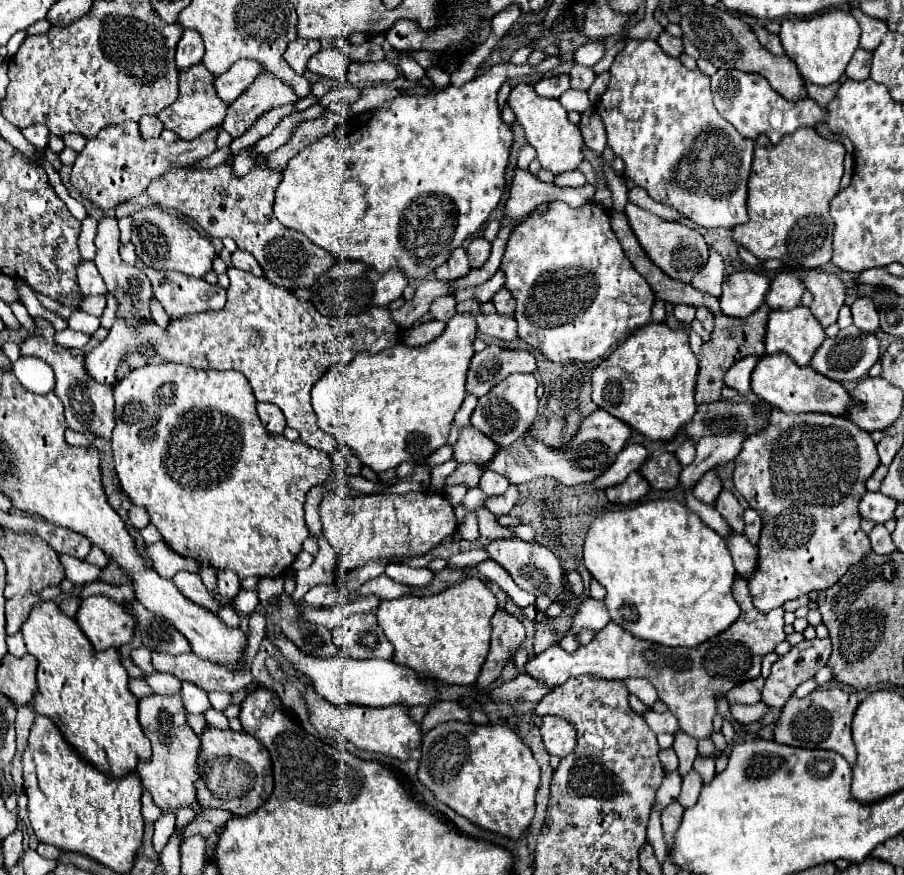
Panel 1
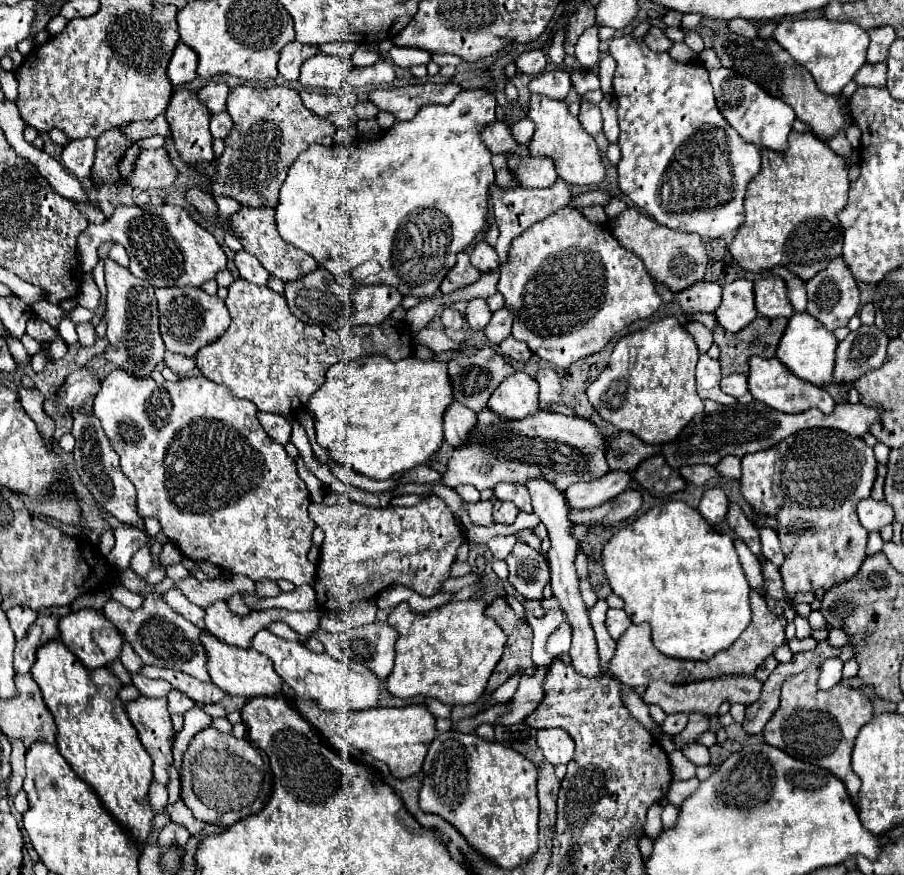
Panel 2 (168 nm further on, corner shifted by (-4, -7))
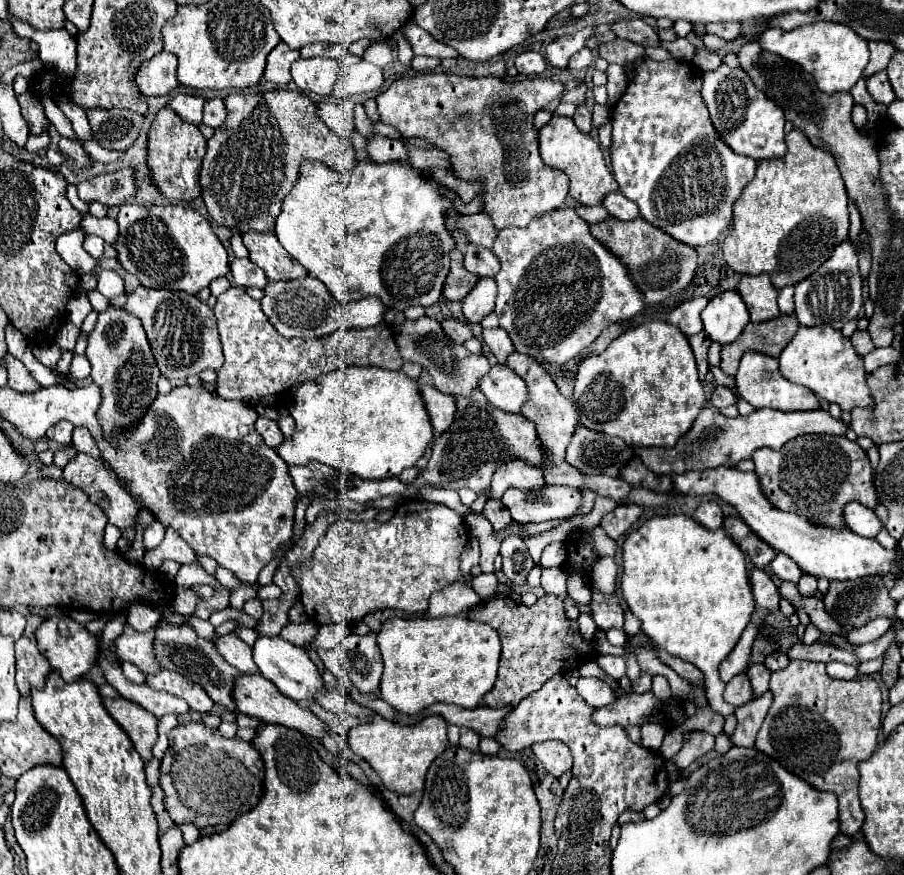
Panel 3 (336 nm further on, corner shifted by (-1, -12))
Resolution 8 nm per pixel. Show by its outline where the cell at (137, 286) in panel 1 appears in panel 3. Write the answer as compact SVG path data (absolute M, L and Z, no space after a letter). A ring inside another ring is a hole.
M109 306L99 314L95 330L87 336L87 360L91 362L91 378L101 388L101 404L97 418L103 428L103 436L111 446L117 446L117 434L133 428L157 396L159 368L153 360L147 336L139 318L131 318L123 308Z

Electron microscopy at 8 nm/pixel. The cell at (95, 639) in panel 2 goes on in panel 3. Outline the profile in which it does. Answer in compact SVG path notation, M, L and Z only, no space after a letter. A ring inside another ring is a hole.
M67 616L47 618L43 624L37 626L35 640L37 640L39 652L51 664L51 670L57 672L65 682L75 682L75 680L83 678L89 672L89 668L97 662L97 656L99 656L97 638L93 634L89 634L81 624L77 624L75 620L71 620Z

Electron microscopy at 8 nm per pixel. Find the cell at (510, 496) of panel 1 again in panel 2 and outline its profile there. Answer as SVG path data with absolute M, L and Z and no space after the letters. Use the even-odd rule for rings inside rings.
M494 501L494 523L502 523L502 525L512 525L518 513L520 513L520 511L516 509L516 505L514 505L514 503Z

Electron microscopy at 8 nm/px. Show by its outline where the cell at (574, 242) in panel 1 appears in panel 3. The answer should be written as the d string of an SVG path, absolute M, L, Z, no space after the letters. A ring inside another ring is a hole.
M573 208L547 212L525 228L499 230L493 252L501 262L501 270L495 276L499 288L495 314L499 316L499 326L507 330L517 352L527 354L539 362L565 364L567 360L583 352L601 334L603 328L633 318L645 306L643 294L633 284L629 270L623 266L623 262L619 262L619 258L615 258L591 236L589 226L585 222L579 222L579 216Z

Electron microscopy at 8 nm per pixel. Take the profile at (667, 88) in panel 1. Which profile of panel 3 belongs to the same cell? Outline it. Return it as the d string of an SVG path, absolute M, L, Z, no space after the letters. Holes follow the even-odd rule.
M673 58L663 62L643 60L635 68L625 94L613 106L611 114L613 136L609 154L619 192L637 202L639 212L647 222L689 246L705 246L729 232L733 204L741 190L755 178L757 168L755 160L735 154L725 146L719 134L715 134L699 90L701 78L685 62Z

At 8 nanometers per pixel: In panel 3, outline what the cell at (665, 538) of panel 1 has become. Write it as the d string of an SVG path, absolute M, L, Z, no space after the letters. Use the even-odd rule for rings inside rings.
M655 516L641 524L639 530L631 532L623 544L621 588L629 610L643 624L643 632L669 654L679 656L699 668L703 672L709 706L724 717L733 714L735 707L723 699L725 684L719 678L719 664L735 648L743 630L747 628L755 612L755 600L745 568L745 554L739 546L735 546L731 536L727 536L723 528L707 530L687 516Z

